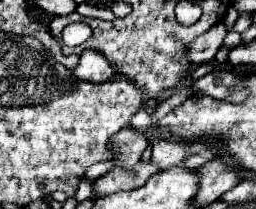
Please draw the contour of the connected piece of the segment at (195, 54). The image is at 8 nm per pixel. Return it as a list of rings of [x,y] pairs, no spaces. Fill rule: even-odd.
[[[219,22],[219,24],[215,24],[213,28],[207,30],[205,34],[201,34],[199,38],[195,38],[195,42],[191,42],[189,52],[187,52],[189,60],[191,60],[193,64],[211,62],[211,60],[215,58],[215,54],[219,52],[217,48],[223,44],[225,34],[227,34],[225,24]]]

